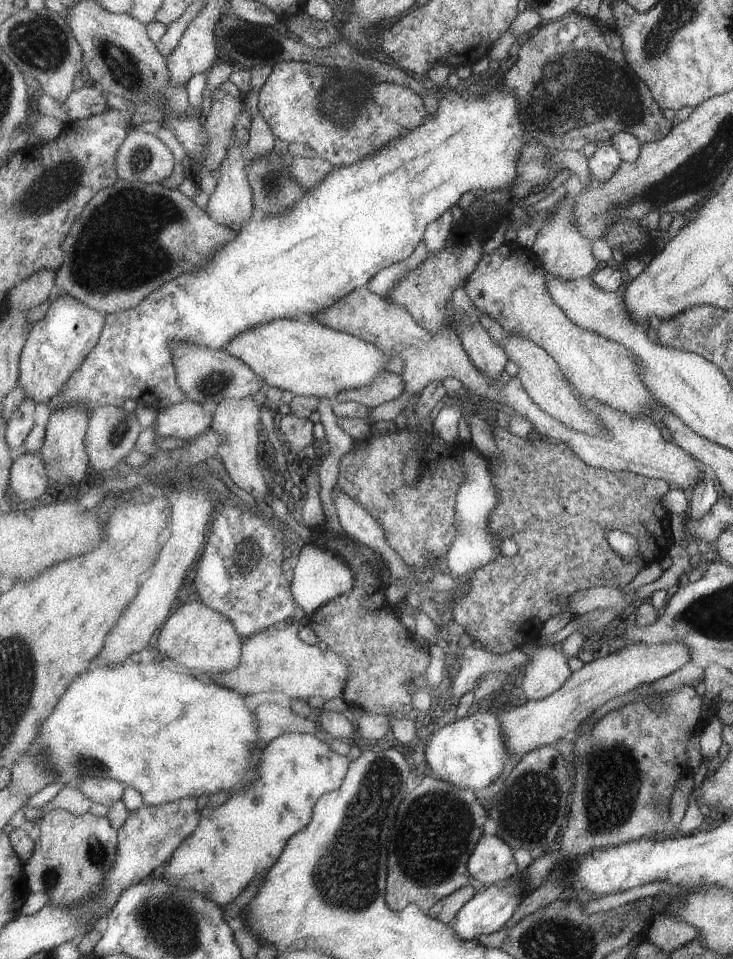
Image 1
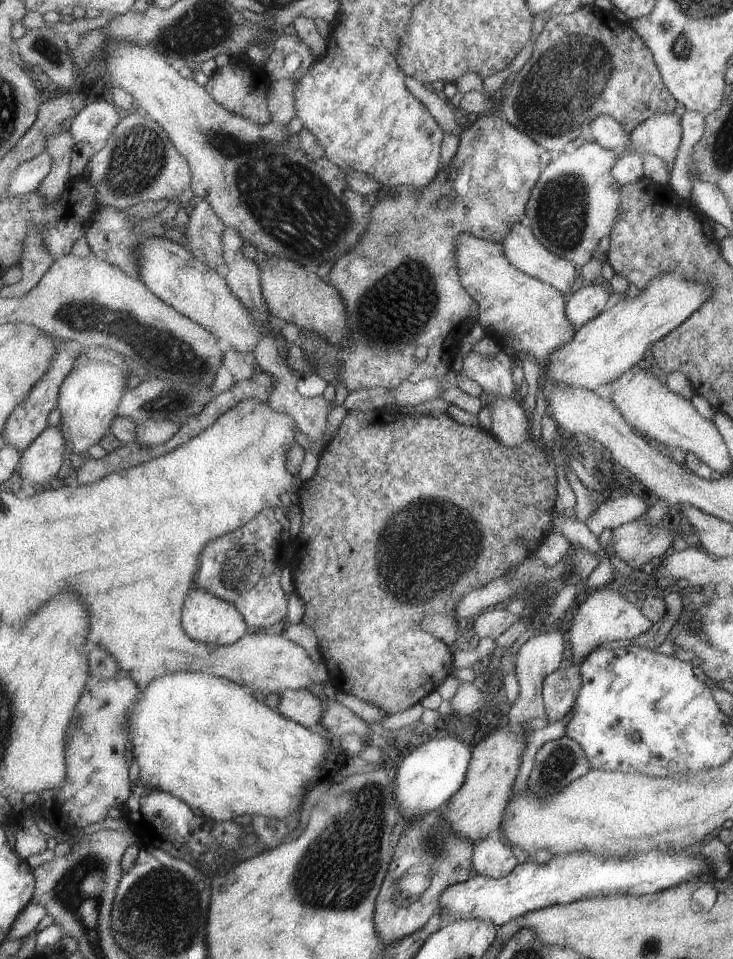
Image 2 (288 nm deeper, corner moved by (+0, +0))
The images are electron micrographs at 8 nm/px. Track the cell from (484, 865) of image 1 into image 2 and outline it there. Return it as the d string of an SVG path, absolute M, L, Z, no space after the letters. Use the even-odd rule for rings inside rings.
M489 836L475 846L475 874L503 880L521 864L521 854L503 836Z

